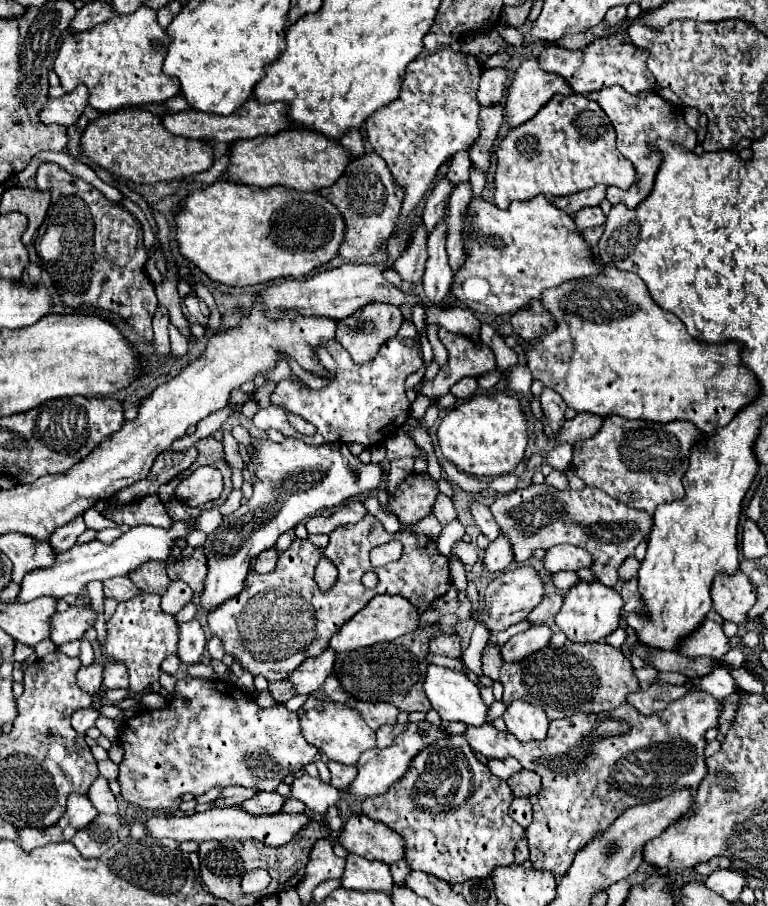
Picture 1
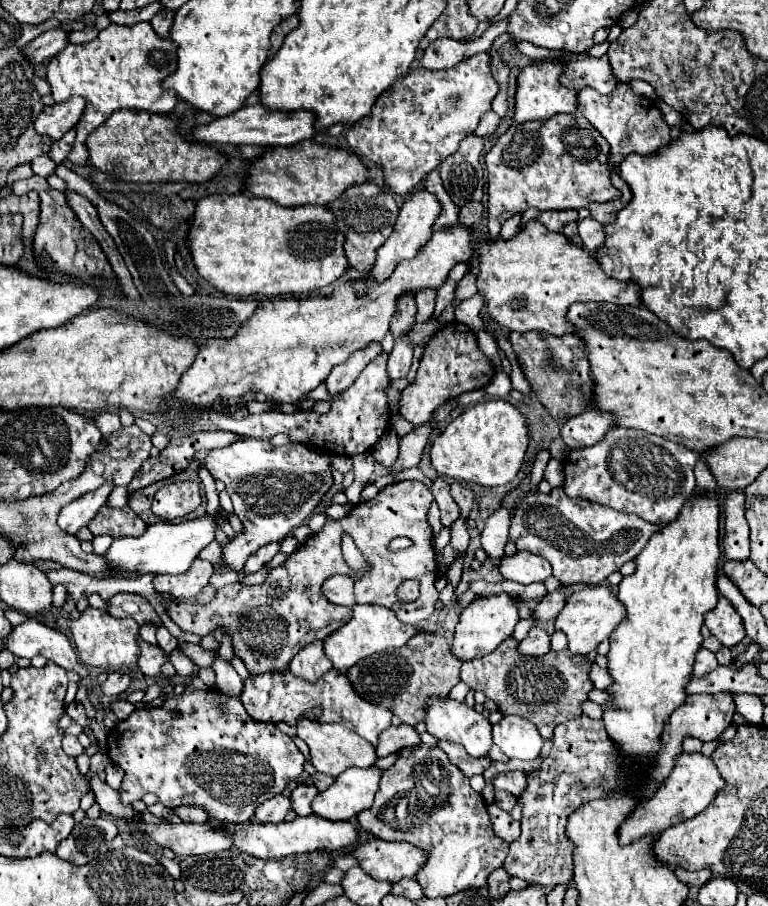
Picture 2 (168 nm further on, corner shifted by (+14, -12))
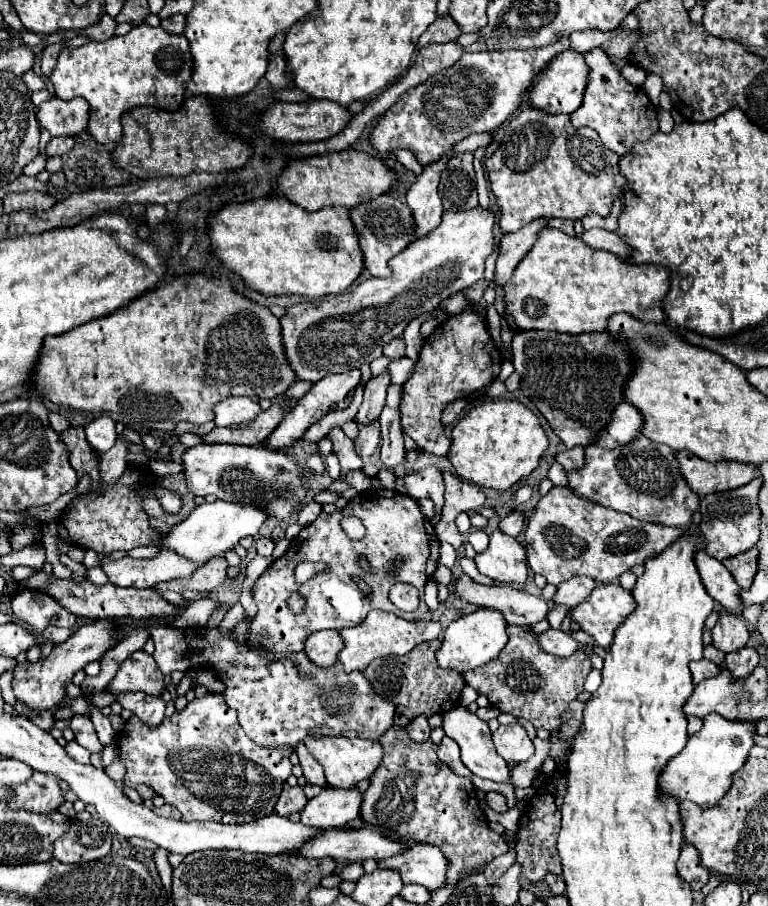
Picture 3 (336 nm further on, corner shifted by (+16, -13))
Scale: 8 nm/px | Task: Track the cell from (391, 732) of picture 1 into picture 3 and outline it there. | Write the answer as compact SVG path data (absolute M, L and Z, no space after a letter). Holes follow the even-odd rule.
M422 715L422 717L416 717L414 721L410 721L410 725L406 727L406 733L412 741L426 741L428 735L430 735L430 727L428 727L428 719Z

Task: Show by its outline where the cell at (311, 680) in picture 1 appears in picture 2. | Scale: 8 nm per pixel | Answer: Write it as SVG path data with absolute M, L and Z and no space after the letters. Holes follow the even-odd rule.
M316 640L316 642L308 644L306 648L302 648L302 652L298 652L294 656L294 660L290 662L290 670L294 672L294 676L308 680L308 682L316 682L328 670L332 670L332 664L324 654L322 644L324 644L322 640Z

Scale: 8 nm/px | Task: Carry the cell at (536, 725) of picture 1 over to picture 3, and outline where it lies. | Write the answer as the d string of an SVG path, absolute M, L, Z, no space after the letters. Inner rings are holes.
M520 723L500 725L498 731L492 735L492 739L498 755L504 757L508 763L526 761L534 753L534 743Z

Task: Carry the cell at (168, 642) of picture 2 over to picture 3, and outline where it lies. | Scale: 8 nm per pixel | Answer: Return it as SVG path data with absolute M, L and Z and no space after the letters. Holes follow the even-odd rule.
M154 623L150 629L150 637L154 639L154 645L156 645L154 659L164 675L173 671L186 672L190 667L206 667L206 663L212 665L212 669L216 669L218 679L226 685L224 689L226 703L238 711L238 721L242 729L246 731L246 735L262 747L280 747L280 745L296 747L296 743L304 741L308 733L344 735L344 737L360 737L360 739L378 741L394 725L394 713L396 713L394 705L378 697L360 671L344 673L340 663L328 669L320 669L312 665L312 661L302 651L292 653L286 659L272 661L270 653L258 655L248 645L236 645L230 631L220 637L218 627L198 635L192 631L184 633L178 629L170 629L168 623Z

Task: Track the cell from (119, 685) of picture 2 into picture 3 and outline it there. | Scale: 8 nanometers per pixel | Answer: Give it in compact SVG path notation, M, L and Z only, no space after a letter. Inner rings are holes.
M144 649L134 651L116 671L114 679L108 683L106 691L126 693L126 691L144 691L150 695L160 695L164 689L164 675L160 673L152 655Z

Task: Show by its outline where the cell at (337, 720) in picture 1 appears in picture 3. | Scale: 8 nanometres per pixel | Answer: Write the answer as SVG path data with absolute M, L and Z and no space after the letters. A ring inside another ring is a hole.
M306 737L306 747L312 757L324 767L328 785L332 787L354 787L362 779L370 777L382 759L382 745L368 739L346 739L346 737Z

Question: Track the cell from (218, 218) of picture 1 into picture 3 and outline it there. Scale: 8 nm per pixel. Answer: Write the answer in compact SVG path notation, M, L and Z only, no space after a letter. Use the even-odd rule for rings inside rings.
M260 197L246 203L228 203L208 217L210 249L222 267L242 277L242 281L262 295L302 295L320 299L348 289L364 269L354 225L344 207L324 207L308 213L280 197Z

